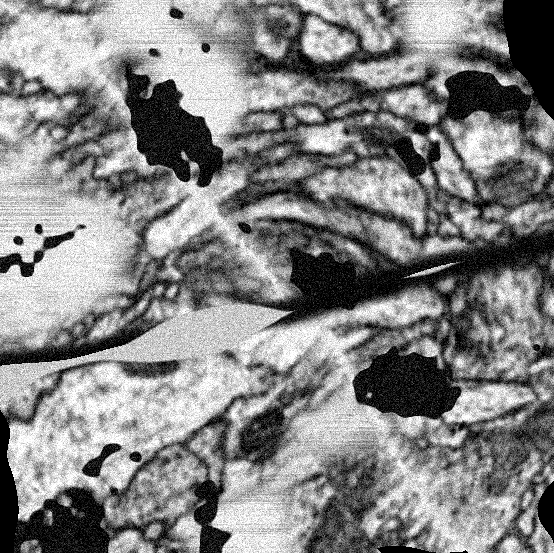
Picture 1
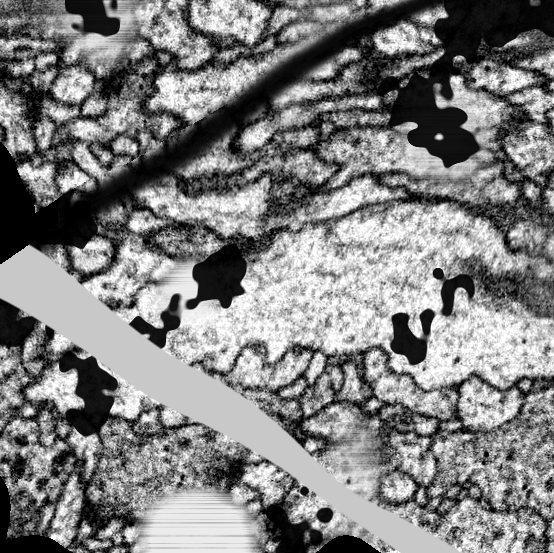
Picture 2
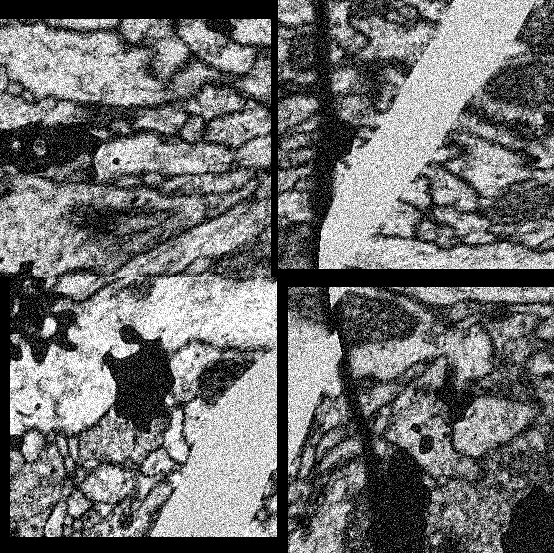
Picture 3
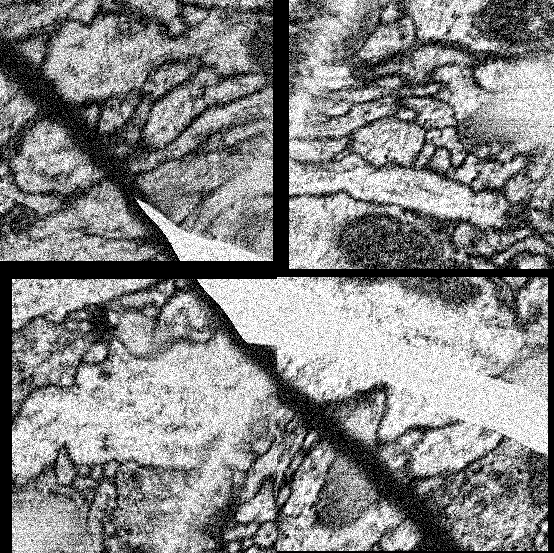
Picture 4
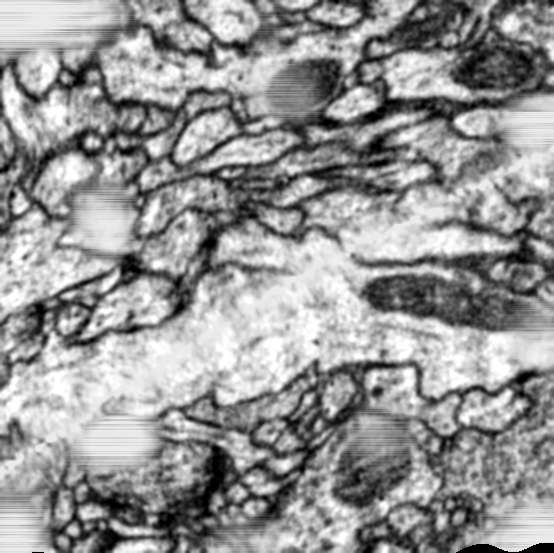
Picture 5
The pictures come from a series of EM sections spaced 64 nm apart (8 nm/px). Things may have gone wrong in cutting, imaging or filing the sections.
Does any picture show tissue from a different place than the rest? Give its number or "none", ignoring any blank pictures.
none

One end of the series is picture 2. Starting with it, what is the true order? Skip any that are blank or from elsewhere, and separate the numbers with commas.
2, 5, 4, 3, 1

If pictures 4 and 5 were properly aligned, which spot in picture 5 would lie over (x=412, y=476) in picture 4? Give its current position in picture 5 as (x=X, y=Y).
(x=465, y=424)

